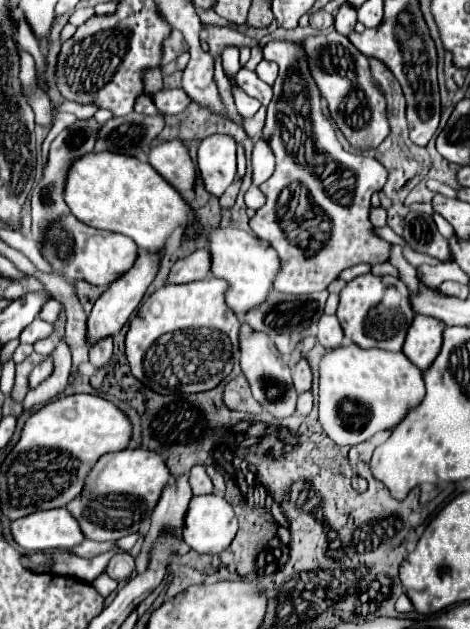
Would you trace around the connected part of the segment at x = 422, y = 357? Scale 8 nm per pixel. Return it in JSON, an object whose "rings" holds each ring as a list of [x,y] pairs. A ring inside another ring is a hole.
{"rings":[[[415,315],[413,323],[407,331],[403,353],[421,371],[427,371],[431,367],[431,363],[435,361],[437,353],[441,351],[443,329],[445,329],[445,325],[439,319],[429,319],[425,315]]]}

